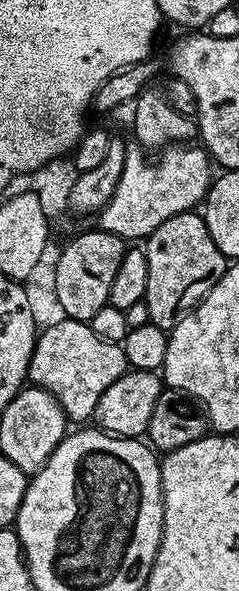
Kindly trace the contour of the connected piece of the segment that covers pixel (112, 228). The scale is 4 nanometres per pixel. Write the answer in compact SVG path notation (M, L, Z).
M134 141L128 142L121 181L117 181L113 197L98 212L98 226L124 241L143 241L157 229L157 225L169 221L169 217L198 208L207 198L213 182L213 160L202 146L191 146L195 145L172 143L152 154L155 155L152 159L143 159L144 148Z

